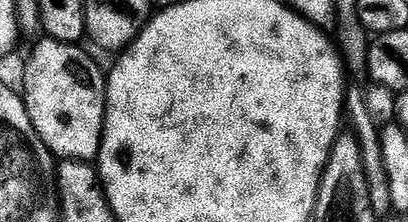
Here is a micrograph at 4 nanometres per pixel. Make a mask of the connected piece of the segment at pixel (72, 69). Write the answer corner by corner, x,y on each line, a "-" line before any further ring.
42,38
33,45
34,53
29,54
26,61
26,69
23,74
23,84
20,91
22,100
26,104
28,110
28,118
32,118
32,126
36,130
36,134
40,134
40,138
50,147
55,157
62,160
84,160
94,162
98,159
98,151
102,145
102,131
104,130
104,122
106,121
106,76
104,72
98,69
98,64
86,52
81,52
78,44
65,44
59,40

